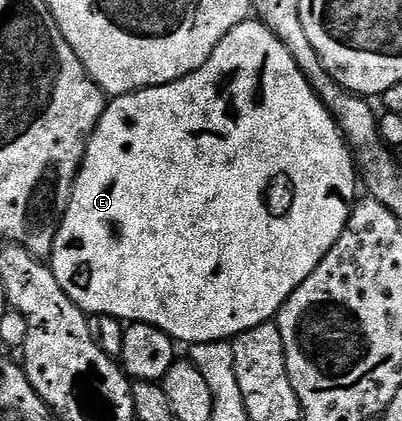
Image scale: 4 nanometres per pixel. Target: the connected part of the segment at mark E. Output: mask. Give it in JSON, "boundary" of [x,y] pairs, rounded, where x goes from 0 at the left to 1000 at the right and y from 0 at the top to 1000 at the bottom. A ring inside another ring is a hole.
{"boundary":[[[612,50],[585,59],[585,69],[535,107],[535,126],[515,135],[510,152],[465,173],[465,183],[269,238],[256,278],[246,278],[231,323],[221,328],[201,399],[182,432],[172,492],[137,563],[127,608],[137,667],[147,667],[157,696],[167,696],[167,705],[177,705],[184,724],[214,751],[286,753],[311,772],[386,772],[386,781],[405,781],[405,791],[423,796],[443,817],[577,810],[619,781],[687,760],[689,741],[714,705],[724,705],[724,696],[774,658],[794,620],[813,610],[878,504],[878,485],[891,470],[888,435],[893,444],[883,371],[848,318],[838,285],[801,249],[704,97],[694,97],[694,88],[684,88],[657,55]]]}

